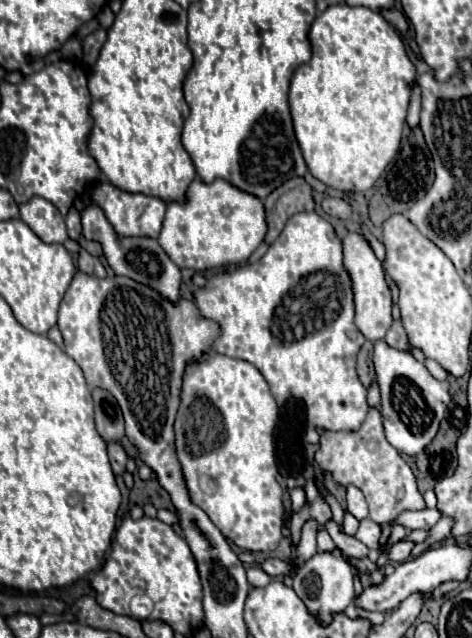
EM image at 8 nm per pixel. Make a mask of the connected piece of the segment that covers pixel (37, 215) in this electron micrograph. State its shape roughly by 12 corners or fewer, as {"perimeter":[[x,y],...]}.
{"perimeter":[[47,199],[19,205],[25,221],[45,243],[65,243],[65,217]]}

